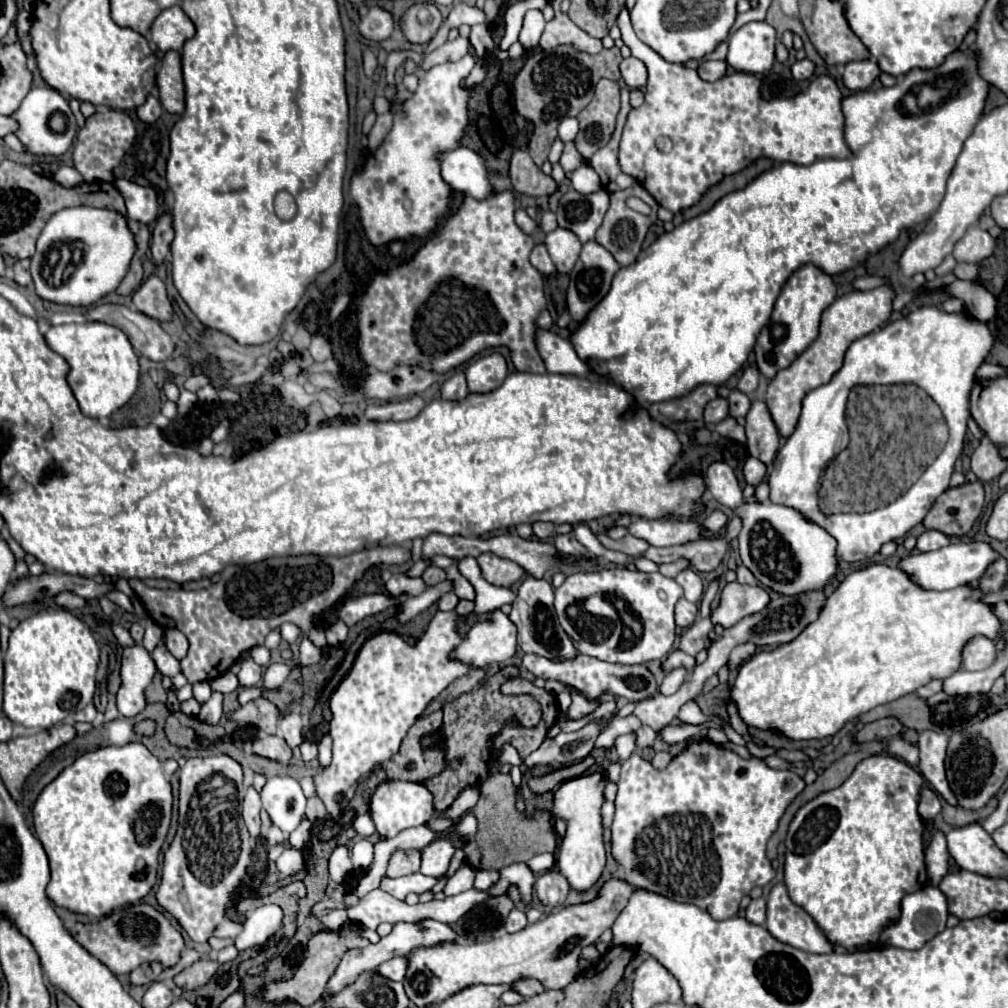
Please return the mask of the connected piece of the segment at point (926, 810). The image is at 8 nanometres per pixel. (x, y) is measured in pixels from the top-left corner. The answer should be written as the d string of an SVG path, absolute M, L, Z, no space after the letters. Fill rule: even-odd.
M923 788L921 792L921 802L919 802L919 814L923 820L933 820L941 812L941 804L937 794L931 788Z

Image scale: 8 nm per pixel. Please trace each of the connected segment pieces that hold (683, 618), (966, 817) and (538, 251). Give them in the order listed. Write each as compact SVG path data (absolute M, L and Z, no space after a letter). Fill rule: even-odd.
M681 598L677 602L677 606L675 606L675 622L677 622L677 626L681 626L681 628L691 626L695 622L695 618L697 618L697 612L699 612L697 604L687 602L685 598Z
M943 802L943 812L941 814L943 814L943 820L953 828L979 820L977 812L971 812L971 810L965 810L965 808L955 808L955 806L949 806L947 802Z
M539 244L539 246L533 248L533 252L531 252L531 264L533 264L541 274L545 274L545 276L549 276L549 274L555 272L555 266L553 266L553 262L551 262L551 258L549 258L549 252L547 252L547 248L545 248L543 244Z

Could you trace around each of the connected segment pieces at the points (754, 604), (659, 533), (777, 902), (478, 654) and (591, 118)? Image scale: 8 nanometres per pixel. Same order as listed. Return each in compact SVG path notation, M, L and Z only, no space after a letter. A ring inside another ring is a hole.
M729 582L721 592L719 606L711 612L711 620L713 620L713 624L731 628L741 618L761 612L767 604L769 604L769 594L765 588Z
M633 520L627 532L635 538L647 540L651 546L677 546L691 540L699 540L705 532L693 520Z
M775 884L767 898L765 928L783 944L809 954L831 954L833 944L815 924L815 920L797 904L791 902L785 884Z
M493 610L489 620L479 620L465 632L449 658L461 660L469 668L487 668L509 660L515 648L515 626L511 626L511 620L501 610Z
M601 80L595 88L595 96L589 106L577 116L579 118L579 134L575 138L575 146L579 152L589 158L599 148L603 148L615 130L615 118L619 112L619 84L613 80Z

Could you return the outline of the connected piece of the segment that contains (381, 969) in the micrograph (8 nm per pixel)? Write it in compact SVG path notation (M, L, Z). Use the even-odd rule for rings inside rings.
M399 956L399 958L391 958L391 960L383 962L383 964L379 964L373 972L381 974L381 976L393 980L393 982L401 982L405 970L407 970L407 958Z

